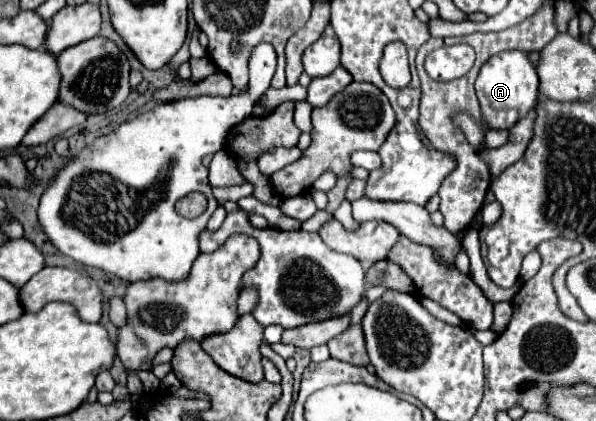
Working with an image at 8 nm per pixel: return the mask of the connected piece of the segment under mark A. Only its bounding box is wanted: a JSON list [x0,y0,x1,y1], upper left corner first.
[476,51,538,127]

